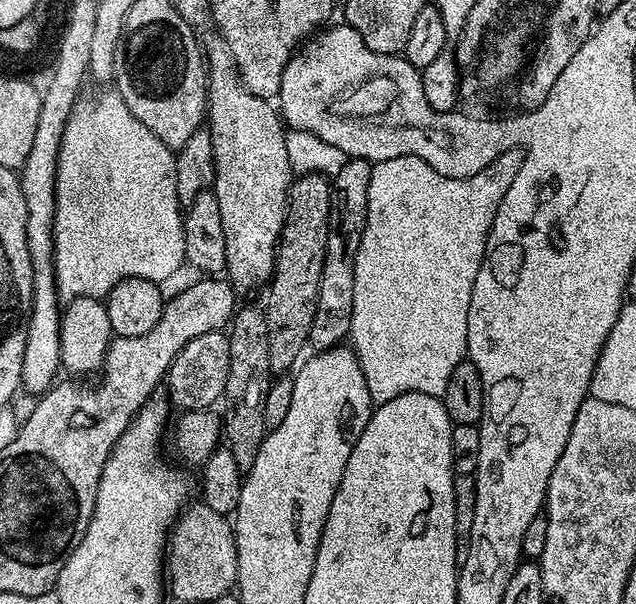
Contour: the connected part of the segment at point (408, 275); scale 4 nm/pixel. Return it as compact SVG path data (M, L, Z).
M511 150L500 153L490 173L484 172L472 178L450 178L441 176L412 154L397 156L393 160L376 162L373 166L373 238L375 234L375 274L362 275L361 300L353 304L353 320L349 335L357 360L361 364L361 372L365 372L365 384L369 384L369 396L372 403L378 404L397 400L397 396L405 396L409 392L421 392L425 396L442 398L445 388L449 388L449 376L453 376L453 368L467 358L467 329L469 328L469 300L473 296L473 280L477 280L477 272L483 263L487 247L487 233L491 231L493 216L499 207L499 201L509 188L513 176L517 176L520 164L523 163L523 150Z

